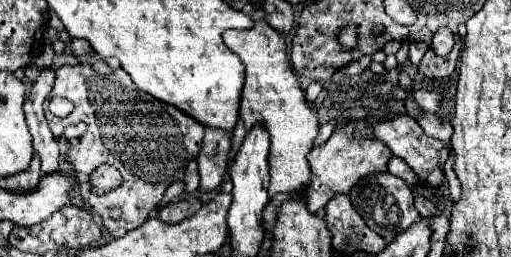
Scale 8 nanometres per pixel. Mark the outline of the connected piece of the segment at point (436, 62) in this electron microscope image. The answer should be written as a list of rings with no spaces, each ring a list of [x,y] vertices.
[[[456,46],[446,58],[440,58],[440,56],[436,56],[432,50],[428,50],[426,56],[422,58],[420,72],[422,72],[424,76],[428,76],[428,78],[444,80],[444,78],[452,76],[452,72],[456,70],[458,58],[460,58],[460,46]]]

